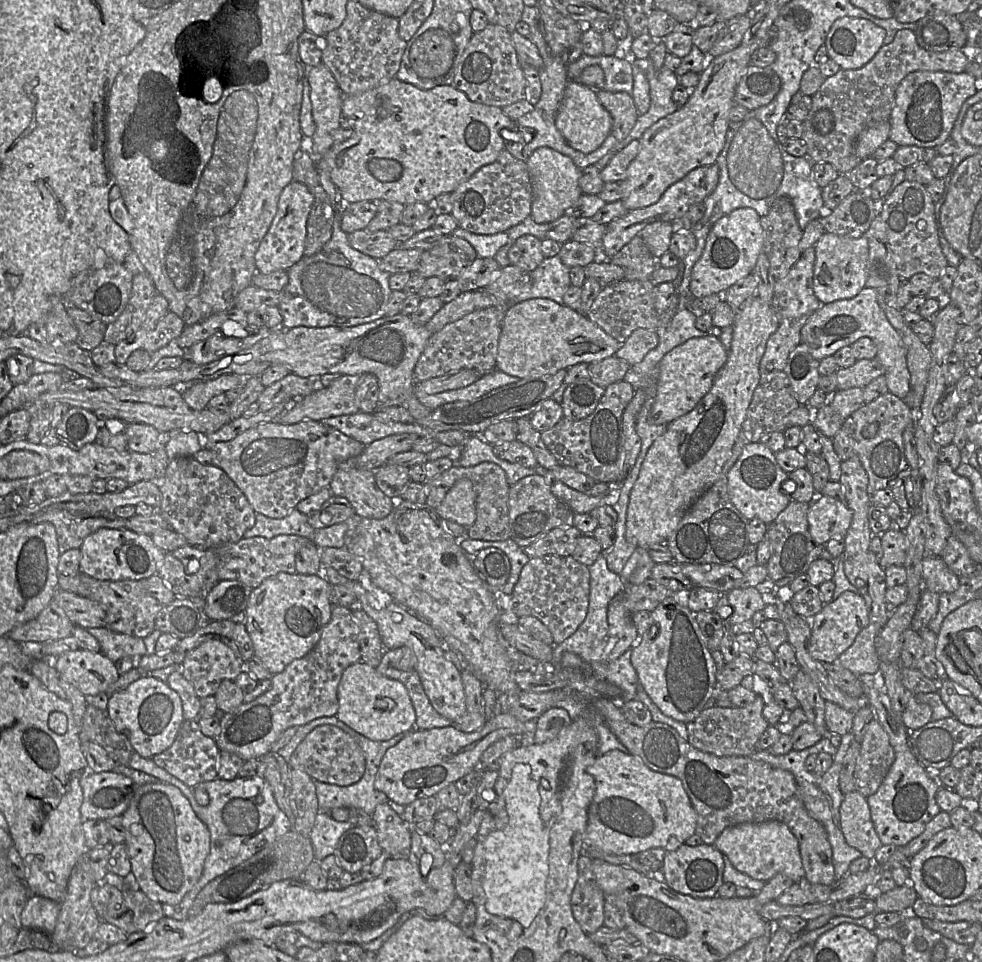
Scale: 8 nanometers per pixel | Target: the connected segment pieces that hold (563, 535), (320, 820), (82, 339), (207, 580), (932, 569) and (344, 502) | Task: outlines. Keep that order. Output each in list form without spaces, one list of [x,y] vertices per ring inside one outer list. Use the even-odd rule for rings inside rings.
[[[573,525],[550,530],[544,536],[523,548],[529,558],[545,555],[572,555],[582,533]]]
[[[318,813],[309,835],[314,860],[322,861],[325,857],[332,855],[340,837],[354,826],[355,823],[336,821],[327,814]]]
[[[68,307],[67,314],[78,330],[75,344],[89,353],[102,344],[107,329],[106,324],[75,307]]]
[[[187,544],[171,553],[181,561],[187,574],[198,579],[202,587],[202,595],[220,581],[217,572],[218,556],[215,549],[200,549]]]
[[[926,555],[922,560],[923,589],[932,592],[953,593],[959,587],[959,578],[940,557]]]
[[[333,495],[320,509],[308,514],[307,520],[317,530],[346,522],[354,515],[356,515],[356,512],[347,499]]]

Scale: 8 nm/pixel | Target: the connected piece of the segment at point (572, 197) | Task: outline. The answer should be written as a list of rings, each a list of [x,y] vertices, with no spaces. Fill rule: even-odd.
[[[540,147],[533,151],[526,164],[532,185],[530,217],[536,223],[549,224],[564,215],[565,210],[582,195],[579,187],[582,169],[570,157],[549,147]]]

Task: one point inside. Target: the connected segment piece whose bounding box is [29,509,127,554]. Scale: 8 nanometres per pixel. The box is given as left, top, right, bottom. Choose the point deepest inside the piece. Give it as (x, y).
(72, 529)

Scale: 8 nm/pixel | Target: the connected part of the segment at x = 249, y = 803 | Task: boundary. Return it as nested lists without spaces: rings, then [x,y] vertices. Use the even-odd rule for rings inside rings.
[[[134,752],[128,766],[152,775],[163,783],[176,786],[189,800],[196,816],[207,826],[210,832],[210,851],[200,878],[179,904],[162,904],[163,915],[168,918],[186,919],[195,897],[208,882],[240,865],[292,830],[290,820],[278,807],[270,784],[263,777],[237,777],[231,781],[216,778],[212,781],[201,782],[194,788],[206,790],[209,795],[209,804],[201,806],[194,798],[194,788],[188,787],[163,768],[157,766],[151,758],[144,758]]]

